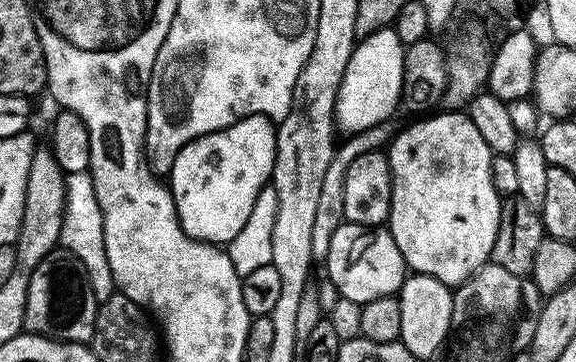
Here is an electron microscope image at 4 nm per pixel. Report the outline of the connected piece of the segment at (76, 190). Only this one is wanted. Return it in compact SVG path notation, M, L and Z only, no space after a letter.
M69 173L64 178L64 218L60 232L60 245L82 263L86 275L92 284L97 302L110 299L114 292L114 282L110 271L110 259L106 259L104 242L104 220L94 195L92 175L86 173Z

